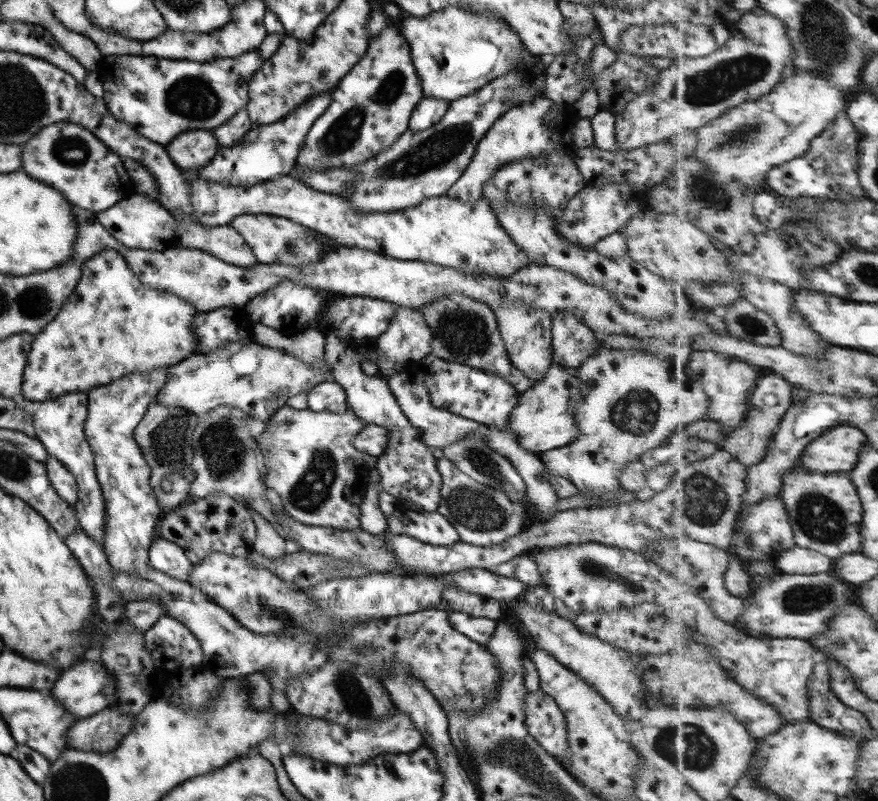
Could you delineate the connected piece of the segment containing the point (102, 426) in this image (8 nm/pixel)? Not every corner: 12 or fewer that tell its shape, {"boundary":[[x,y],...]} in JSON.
{"boundary":[[171,366],[86,394],[102,548],[139,578],[161,518],[133,430]]}

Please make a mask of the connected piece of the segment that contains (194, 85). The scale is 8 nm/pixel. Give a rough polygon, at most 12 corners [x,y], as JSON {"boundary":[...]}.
{"boundary":[[258,51],[115,56],[101,99],[165,146],[245,109]]}

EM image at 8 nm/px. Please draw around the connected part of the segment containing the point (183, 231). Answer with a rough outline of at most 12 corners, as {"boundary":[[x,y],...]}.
{"boundary":[[176,220],[175,247],[199,249],[227,264],[259,263],[230,223]]}

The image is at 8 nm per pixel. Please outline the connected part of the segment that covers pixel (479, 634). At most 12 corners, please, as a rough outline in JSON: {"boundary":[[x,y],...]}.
{"boundary":[[436,606],[448,614],[453,630],[479,645],[494,633],[497,620],[475,618]]}

